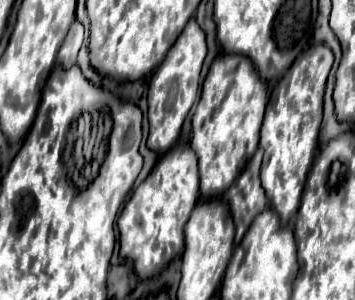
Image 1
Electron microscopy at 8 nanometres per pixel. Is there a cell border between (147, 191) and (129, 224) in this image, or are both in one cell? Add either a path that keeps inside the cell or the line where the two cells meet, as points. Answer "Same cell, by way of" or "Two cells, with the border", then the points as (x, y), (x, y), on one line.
Same cell, by way of (132, 205)

